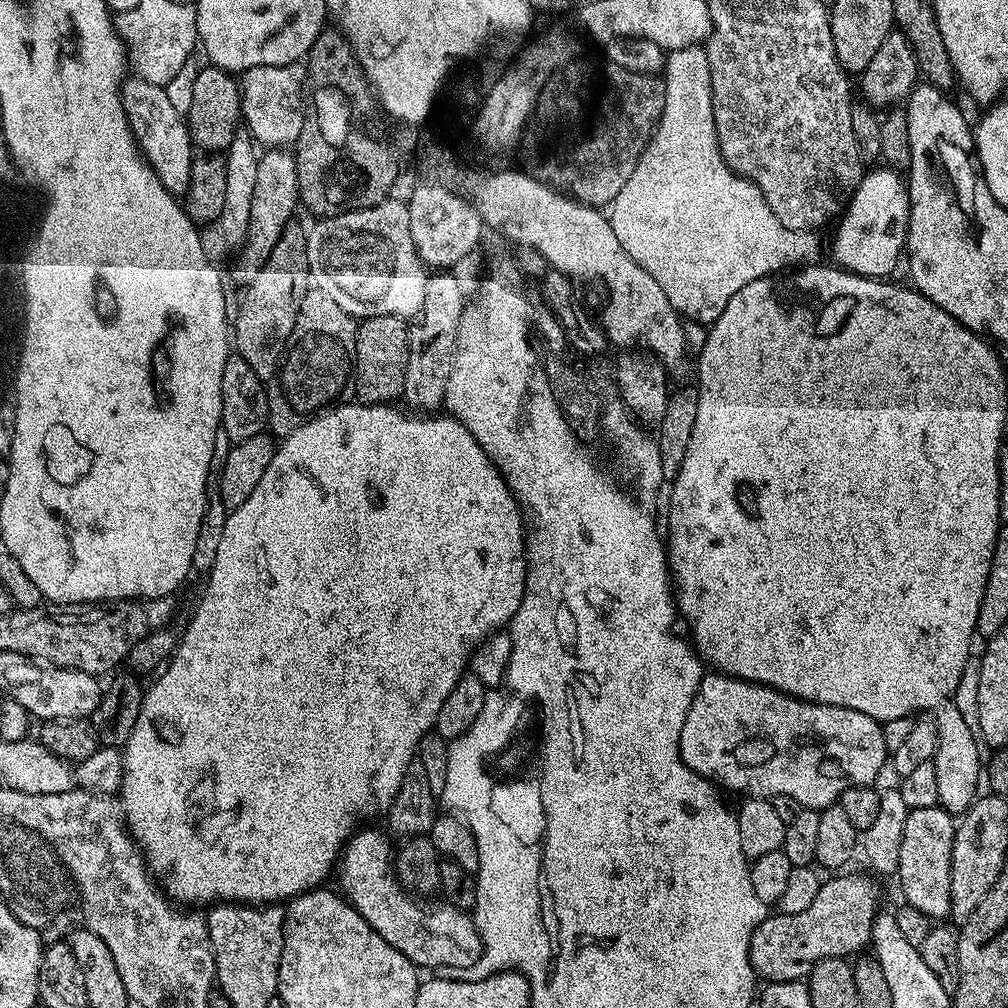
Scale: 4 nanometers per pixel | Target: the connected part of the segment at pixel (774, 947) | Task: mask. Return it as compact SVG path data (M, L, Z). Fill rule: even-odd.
M856 872L840 875L844 874L821 883L814 902L806 910L798 914L770 914L754 930L748 957L761 981L804 980L819 960L852 958L869 947L874 918L882 908L880 888L870 877Z

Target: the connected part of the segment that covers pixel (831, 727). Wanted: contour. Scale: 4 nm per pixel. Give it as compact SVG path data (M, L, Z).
M712 670L698 686L686 722L682 722L680 756L690 770L711 778L717 785L725 784L732 792L745 792L743 795L748 798L786 794L800 803L801 808L819 810L837 803L847 788L871 785L880 767L883 764L885 767L890 749L884 740L881 721L870 718L870 714L833 704L811 704L776 688L765 688Z

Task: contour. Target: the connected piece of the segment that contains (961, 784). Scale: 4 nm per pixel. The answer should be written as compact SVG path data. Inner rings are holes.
M946 690L945 695L938 697L936 704L930 704L927 708L938 730L936 753L932 761L937 771L939 805L953 814L960 814L967 811L976 794L978 774L982 772L982 760L980 764L978 752L980 744L973 728L960 715L955 690Z

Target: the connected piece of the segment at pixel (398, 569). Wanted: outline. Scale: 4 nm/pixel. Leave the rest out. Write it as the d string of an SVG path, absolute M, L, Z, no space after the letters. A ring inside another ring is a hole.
M351 402L351 403L352 403L352 404L344 404L344 403L341 403L341 404L340 404L340 405L339 405L339 406L333 406L333 407L331 407L331 408L329 408L329 409L327 409L327 410L324 410L324 411L321 411L321 412L320 412L320 413L319 413L319 414L316 414L316 415L313 415L313 416L312 416L312 417L311 417L311 418L310 418L310 419L308 419L308 421L306 421L306 423L305 423L305 424L303 424L303 425L302 425L302 426L298 426L298 430L294 430L294 431L293 431L293 432L292 432L292 433L290 433L290 435L288 435L288 436L285 436L285 437L283 437L283 439L281 439L281 440L280 440L280 441L279 441L279 444L278 444L278 447L277 447L277 450L276 450L276 453L275 453L275 454L274 454L274 458L273 458L273 459L272 459L272 461L271 461L271 462L270 462L270 466L266 466L266 474L262 474L262 482L258 482L258 486L254 486L254 494L250 494L250 498L246 498L246 502L242 502L242 506L238 506L238 507L237 507L237 508L233 508L233 509L231 509L231 511L229 511L229 512L228 512L228 517L227 517L227 518L226 518L226 526L225 526L225 527L224 527L224 529L223 529L223 530L222 530L222 542L221 542L221 543L220 543L220 544L219 544L219 545L218 545L218 555L217 555L217 556L215 556L215 558L214 558L214 566L213 566L213 567L212 567L212 568L211 568L211 570L209 570L209 572L207 572L207 573L206 573L206 579L205 579L205 580L208 580L208 581L206 581L206 582L205 582L205 584L204 584L204 593L202 593L202 594L201 594L201 596L200 596L200 601L198 601L198 602L197 602L197 604L196 604L196 613L194 613L194 614L193 614L193 616L192 616L192 621L190 621L190 622L189 622L189 624L188 624L188 629L186 629L186 630L185 630L185 632L184 632L184 636L183 636L183 632L182 632L182 635L181 635L181 636L180 636L180 637L179 637L179 640L178 640L178 643L177 643L177 645L176 645L176 651L175 651L175 652L173 652L173 654L172 654L172 658L171 658L171 660L169 660L169 661L168 661L168 663L167 663L167 665L166 665L166 667L165 667L165 668L164 668L164 669L163 669L163 671L161 671L161 672L160 672L160 673L159 673L159 675L157 675L157 676L156 676L156 677L155 677L155 679L156 679L156 678L157 678L157 680L156 680L156 681L154 681L154 682L153 682L153 684L152 684L152 685L150 685L150 686L149 686L149 684L148 684L148 685L147 685L147 688L146 688L146 691L145 691L145 692L144 692L144 693L143 693L143 700L142 700L142 702L141 702L141 709L140 709L140 710L138 710L138 718L137 718L137 721L136 721L136 722L134 722L134 728L133 728L133 732L132 732L132 733L131 733L131 734L130 734L130 736L129 736L129 740L128 740L128 741L126 741L126 743L125 743L125 744L124 744L124 746L123 746L123 747L122 747L122 751L123 751L123 753L124 753L124 777L123 777L123 778L122 778L122 786L121 786L121 787L120 787L120 791L119 791L119 793L118 793L118 799L119 799L119 801L120 801L120 807L121 807L121 808L123 808L123 810L124 810L124 822L125 822L125 825L126 825L126 827L127 827L127 829L128 829L128 831L129 831L129 833L130 833L130 835L131 835L131 837L132 837L132 839L133 839L133 840L135 840L135 841L136 841L136 843L137 843L137 844L139 844L139 845L140 845L140 847L141 847L141 849L143 849L143 851L144 851L144 852L145 852L145 853L146 853L146 863L147 863L147 866L148 866L148 870L149 870L149 872L151 872L151 873L152 873L152 875L153 875L153 877L155 877L155 879L156 879L156 880L157 880L157 881L159 881L159 883L160 883L160 884L161 884L161 885L162 885L162 888L163 888L163 891L164 891L164 892L165 892L165 893L167 893L167 895L168 895L168 896L169 896L169 897L171 897L171 899L172 899L172 900L173 900L173 901L176 901L176 902L179 902L179 903L180 903L180 904L181 904L181 905L184 905L184 906L196 906L196 905L192 905L192 904L204 904L204 905L203 905L203 906L208 906L208 905L211 905L211 904L212 904L212 903L213 903L213 902L216 902L216 901L220 901L220 902L235 902L235 903L238 903L238 904L255 904L255 905L257 905L257 906L263 906L263 905L266 905L266 904L275 904L275 903L277 903L277 902L287 902L287 901L289 901L289 900L291 900L291 899L292 899L292 897L294 897L294 896L301 896L301 895L302 895L302 894L303 894L303 892L311 892L311 891L312 891L312 889L314 889L314 888L318 888L318 887L321 887L321 885L323 885L323 884L324 884L324 883L325 883L325 881L324 881L324 879L326 879L326 878L327 878L327 876L328 876L328 875L330 875L330 874L331 874L331 872L332 872L332 875L333 875L333 872L334 872L334 865L335 865L335 864L336 864L336 863L337 863L337 861L339 861L339 858L340 858L340 854L341 854L341 852L343 852L343 850L344 850L344 846L345 846L345 843L346 843L346 841L347 841L347 839L348 839L348 837L349 837L349 836L351 836L351 835L352 835L352 833L353 833L353 832L355 832L355 831L357 831L357 828L358 828L358 826L360 826L360 825L363 825L363 824L364 824L364 823L365 823L365 822L368 822L368 821L364 821L364 822L363 822L363 820L368 820L368 819L370 819L370 818L371 818L371 816L376 816L376 815L378 815L378 814L379 814L379 812L380 812L380 815L381 815L381 814L384 814L384 813L387 813L387 811L388 811L388 809L389 809L389 808L391 808L391 807L392 807L392 804L393 804L393 803L394 803L394 801L396 801L396 795L398 795L398 786L402 786L402 778L406 778L406 770L407 770L407 769L408 769L408 768L409 768L409 767L410 767L410 766L411 766L411 764L412 764L412 762L413 762L413 760L415 760L415 759L417 759L417 756L418 756L418 749L419 749L419 747L420 747L420 743L421 743L421 742L422 742L422 738L423 738L423 737L424 737L424 735L426 735L426 734L427 734L427 732L431 732L431 731L433 731L433 728L434 728L434 725L435 725L435 723L436 723L436 715L437 715L437 714L438 714L438 710L442 710L442 702L446 702L446 698L447 698L447 697L448 697L448 695L449 695L449 694L450 694L450 690L454 690L454 686L455 686L455 685L456 685L456 683L457 683L457 682L458 682L458 681L459 681L459 680L460 680L460 678L461 678L461 676L463 676L463 675L465 675L465 672L466 672L466 669L467 669L467 668L468 668L468 667L469 667L469 664L470 664L470 661L471 661L471 659L472 659L472 653L473 653L473 652L475 652L475 651L476 651L476 649L477 649L477 647L478 647L478 646L479 646L479 645L481 645L481 644L483 644L483 643L484 643L484 641L485 641L485 640L487 640L487 639L488 639L488 637L489 637L489 636L491 636L491 635L492 635L492 633L493 633L493 632L498 632L498 631L501 631L501 629L503 629L503 628L504 628L504 627L505 627L505 626L508 626L508 625L511 625L511 622L512 622L512 619L513 619L513 618L514 618L514 614L515 614L515 613L516 613L516 611L517 611L517 610L518 610L518 606L519 606L519 605L520 605L520 603L521 603L521 602L522 602L522 598L523 598L523 597L524 597L524 583L525 583L525 582L526 582L526 574L527 574L527 573L528 573L528 561L527 561L527 559L526 559L526 516L525 516L525 513L524 513L524 512L523 512L523 511L522 511L522 509L521 509L521 507L520 507L520 504L519 504L519 502L518 502L518 501L516 501L516 498L515 498L515 495L514 495L514 493L512 493L512 491L511 491L511 490L509 490L509 489L508 489L508 484L507 484L507 482L505 482L505 481L504 481L504 480L503 480L503 479L502 479L502 478L501 478L501 476L500 476L500 471L499 471L499 469L498 469L498 468L497 468L497 467L496 467L496 465L495 465L495 464L493 464L493 462L492 462L492 460L491 460L491 459L490 459L490 457L488 457L488 456L487 456L487 454L486 454L486 453L484 453L484 452L483 452L483 450L482 450L482 446L480 446L480 445L479 445L479 444L478 444L478 442L476 442L476 441L475 441L475 438L474 438L474 435L473 435L473 434L470 434L470 430L468 430L468 429L467 429L467 428L466 428L466 426L464 426L464 425L463 425L463 424L462 424L462 422L460 422L460 421L458 421L458 420L456 420L456 419L455 419L455 417L453 417L453 416L452 416L452 415L449 415L449 414L442 414L442 416L440 416L440 415L441 415L441 414L409 414L409 413L408 413L408 412L407 412L407 411L404 411L404 412L405 412L405 413L404 413L404 412L399 412L399 410L398 410L398 409L396 409L396 408L392 408L392 407L396 407L396 406L393 406L393 405L392 405L392 404L391 404L391 403L386 403L386 404L362 404L362 403L359 403L359 402Z

